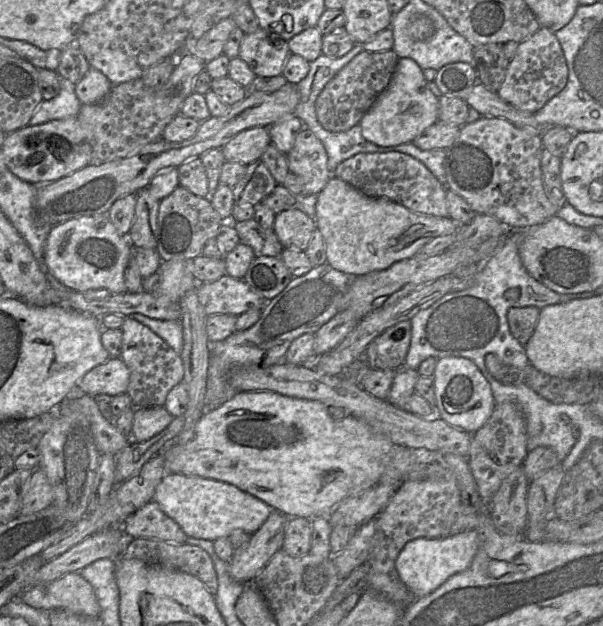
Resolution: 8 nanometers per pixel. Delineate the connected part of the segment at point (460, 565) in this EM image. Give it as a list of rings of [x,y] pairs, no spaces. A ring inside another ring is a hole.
[[[477,530],[441,539],[418,538],[412,540],[404,546],[397,557],[395,563],[397,573],[417,599],[424,598],[452,576],[467,569],[477,553],[480,543],[480,535]]]

